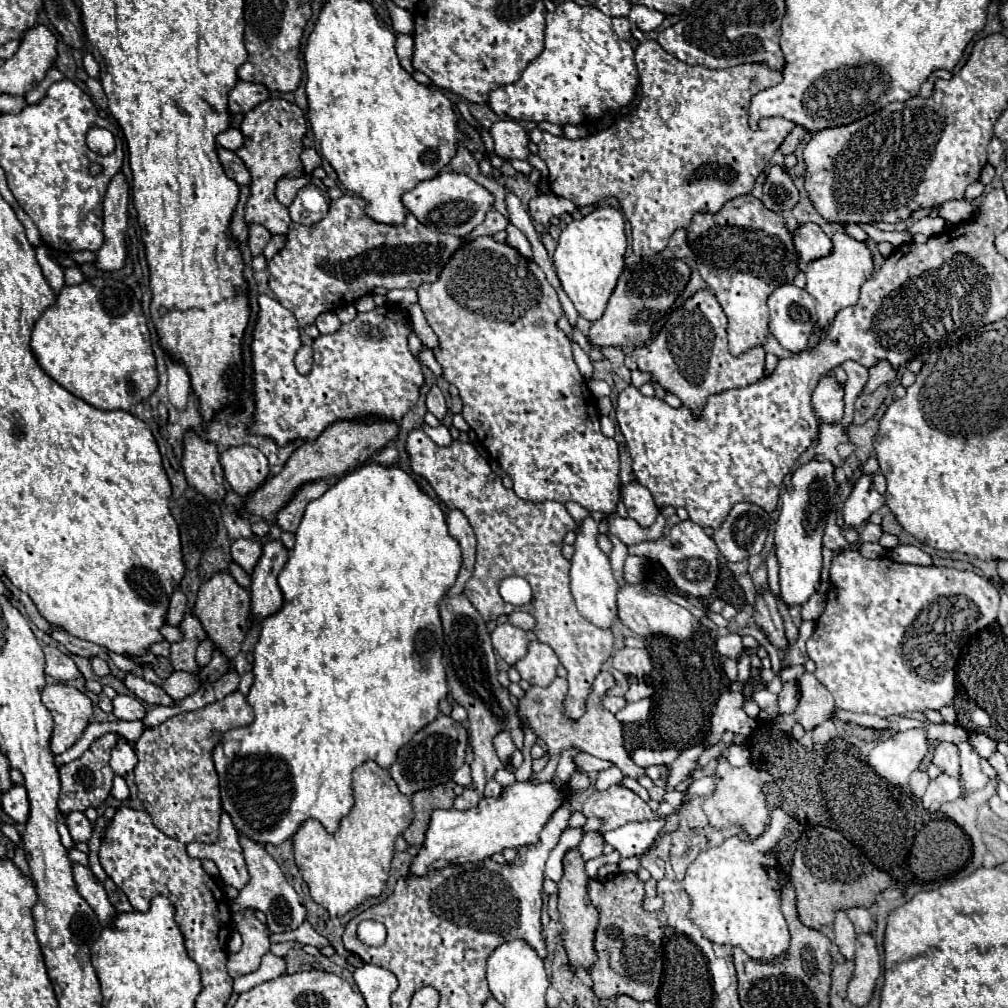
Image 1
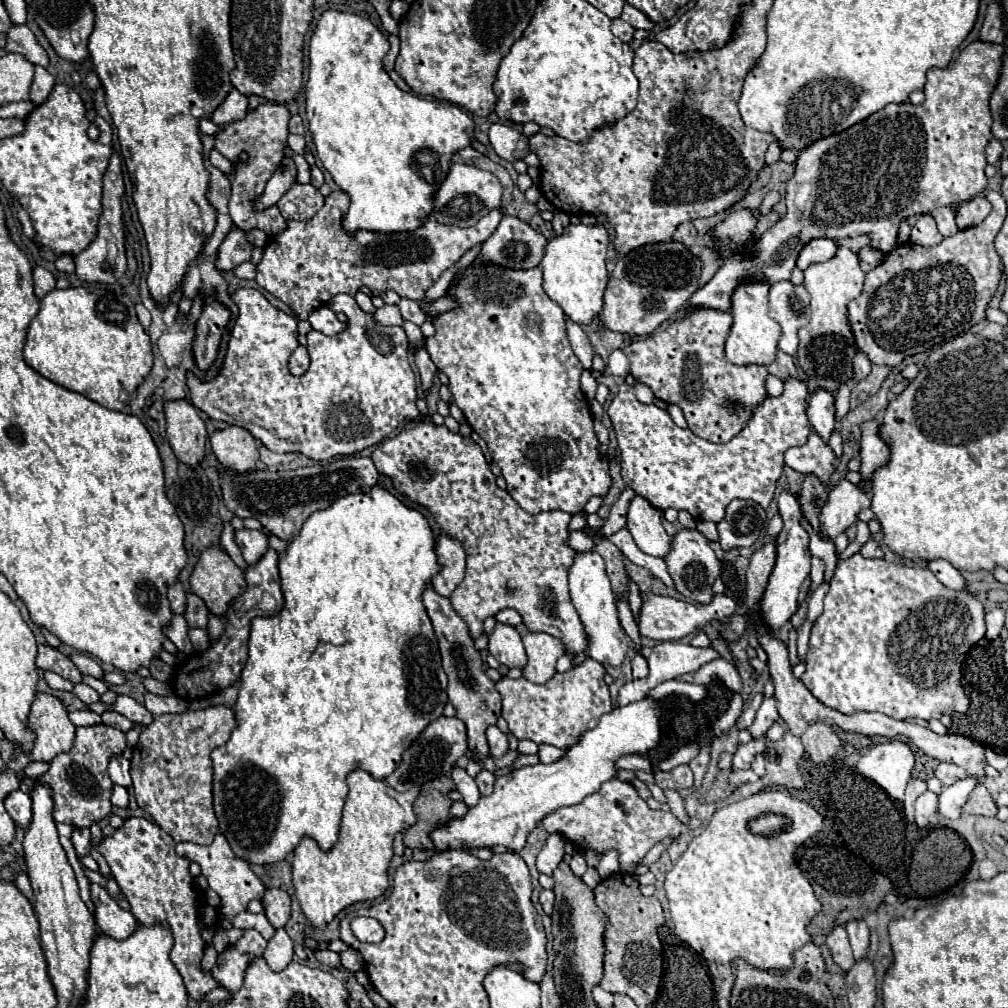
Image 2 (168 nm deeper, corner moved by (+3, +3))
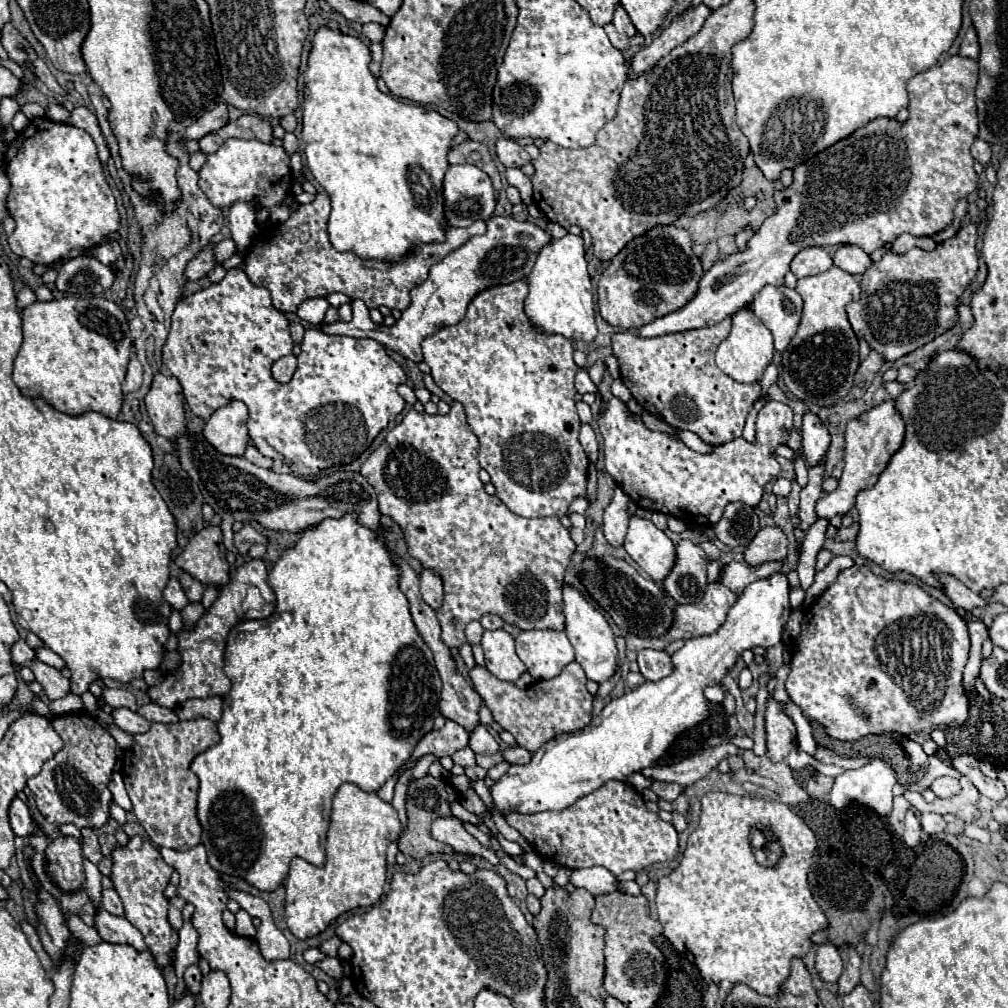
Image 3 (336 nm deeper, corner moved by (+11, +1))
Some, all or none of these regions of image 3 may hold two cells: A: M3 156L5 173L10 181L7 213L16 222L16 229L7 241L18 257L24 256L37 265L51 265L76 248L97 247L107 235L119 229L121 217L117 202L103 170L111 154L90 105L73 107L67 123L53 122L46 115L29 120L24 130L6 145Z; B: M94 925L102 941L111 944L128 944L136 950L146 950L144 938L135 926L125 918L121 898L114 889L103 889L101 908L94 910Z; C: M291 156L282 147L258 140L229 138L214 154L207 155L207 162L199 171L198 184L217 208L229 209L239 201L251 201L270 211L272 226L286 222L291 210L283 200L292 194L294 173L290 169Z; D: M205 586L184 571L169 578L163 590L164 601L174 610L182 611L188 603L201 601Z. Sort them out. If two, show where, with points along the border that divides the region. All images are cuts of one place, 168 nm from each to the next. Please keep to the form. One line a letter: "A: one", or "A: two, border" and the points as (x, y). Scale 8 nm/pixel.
A: two, border (67, 123), (79, 126), (91, 137), (96, 146), (96, 153), (102, 167)
B: two, border (101, 908), (113, 913), (124, 917)
C: one
D: two, border (177, 575), (181, 590), (189, 602)

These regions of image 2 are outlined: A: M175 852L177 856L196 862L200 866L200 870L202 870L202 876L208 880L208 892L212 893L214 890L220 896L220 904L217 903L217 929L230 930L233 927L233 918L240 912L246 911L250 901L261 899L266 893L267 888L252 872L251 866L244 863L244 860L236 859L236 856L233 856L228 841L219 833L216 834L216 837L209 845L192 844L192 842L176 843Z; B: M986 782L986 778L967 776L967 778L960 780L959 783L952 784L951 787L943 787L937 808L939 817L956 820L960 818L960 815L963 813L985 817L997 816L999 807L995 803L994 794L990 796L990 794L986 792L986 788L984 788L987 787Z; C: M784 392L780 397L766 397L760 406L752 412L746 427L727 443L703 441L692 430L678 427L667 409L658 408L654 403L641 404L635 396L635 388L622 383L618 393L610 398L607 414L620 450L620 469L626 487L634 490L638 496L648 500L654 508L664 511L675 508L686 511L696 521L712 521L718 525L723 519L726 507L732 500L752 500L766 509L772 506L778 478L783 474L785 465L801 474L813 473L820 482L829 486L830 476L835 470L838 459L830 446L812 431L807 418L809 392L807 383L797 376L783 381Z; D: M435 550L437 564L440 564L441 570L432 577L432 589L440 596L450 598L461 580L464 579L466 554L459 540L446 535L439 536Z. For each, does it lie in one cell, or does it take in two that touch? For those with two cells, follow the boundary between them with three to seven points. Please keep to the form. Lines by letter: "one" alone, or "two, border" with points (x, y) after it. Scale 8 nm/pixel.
A: one
B: two, border (985, 783), (978, 782), (971, 789), (967, 795), (967, 800), (961, 806), (963, 812)
C: two, border (811, 430), (803, 444), (792, 446), (784, 454), (785, 464)
D: one

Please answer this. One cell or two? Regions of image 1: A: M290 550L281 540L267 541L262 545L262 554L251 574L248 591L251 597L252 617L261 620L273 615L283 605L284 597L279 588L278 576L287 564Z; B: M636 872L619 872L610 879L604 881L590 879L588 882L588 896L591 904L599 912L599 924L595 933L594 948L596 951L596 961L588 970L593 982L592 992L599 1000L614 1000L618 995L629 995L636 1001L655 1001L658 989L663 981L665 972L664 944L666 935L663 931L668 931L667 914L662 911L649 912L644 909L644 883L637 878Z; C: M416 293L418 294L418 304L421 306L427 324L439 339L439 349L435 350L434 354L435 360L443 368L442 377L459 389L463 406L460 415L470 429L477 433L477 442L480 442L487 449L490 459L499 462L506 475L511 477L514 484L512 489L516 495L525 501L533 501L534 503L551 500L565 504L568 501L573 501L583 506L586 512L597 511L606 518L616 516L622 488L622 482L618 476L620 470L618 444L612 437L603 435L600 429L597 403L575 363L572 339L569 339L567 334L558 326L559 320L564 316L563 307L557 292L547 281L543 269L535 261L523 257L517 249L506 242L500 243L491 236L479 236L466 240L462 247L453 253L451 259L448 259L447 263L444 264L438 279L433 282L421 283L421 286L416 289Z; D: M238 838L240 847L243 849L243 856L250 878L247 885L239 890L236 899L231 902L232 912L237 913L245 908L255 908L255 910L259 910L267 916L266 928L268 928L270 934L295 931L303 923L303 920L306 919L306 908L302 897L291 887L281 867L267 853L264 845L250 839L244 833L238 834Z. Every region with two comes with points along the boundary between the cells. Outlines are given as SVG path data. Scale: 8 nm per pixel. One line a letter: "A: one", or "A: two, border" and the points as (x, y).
A: one
B: one
C: one
D: one

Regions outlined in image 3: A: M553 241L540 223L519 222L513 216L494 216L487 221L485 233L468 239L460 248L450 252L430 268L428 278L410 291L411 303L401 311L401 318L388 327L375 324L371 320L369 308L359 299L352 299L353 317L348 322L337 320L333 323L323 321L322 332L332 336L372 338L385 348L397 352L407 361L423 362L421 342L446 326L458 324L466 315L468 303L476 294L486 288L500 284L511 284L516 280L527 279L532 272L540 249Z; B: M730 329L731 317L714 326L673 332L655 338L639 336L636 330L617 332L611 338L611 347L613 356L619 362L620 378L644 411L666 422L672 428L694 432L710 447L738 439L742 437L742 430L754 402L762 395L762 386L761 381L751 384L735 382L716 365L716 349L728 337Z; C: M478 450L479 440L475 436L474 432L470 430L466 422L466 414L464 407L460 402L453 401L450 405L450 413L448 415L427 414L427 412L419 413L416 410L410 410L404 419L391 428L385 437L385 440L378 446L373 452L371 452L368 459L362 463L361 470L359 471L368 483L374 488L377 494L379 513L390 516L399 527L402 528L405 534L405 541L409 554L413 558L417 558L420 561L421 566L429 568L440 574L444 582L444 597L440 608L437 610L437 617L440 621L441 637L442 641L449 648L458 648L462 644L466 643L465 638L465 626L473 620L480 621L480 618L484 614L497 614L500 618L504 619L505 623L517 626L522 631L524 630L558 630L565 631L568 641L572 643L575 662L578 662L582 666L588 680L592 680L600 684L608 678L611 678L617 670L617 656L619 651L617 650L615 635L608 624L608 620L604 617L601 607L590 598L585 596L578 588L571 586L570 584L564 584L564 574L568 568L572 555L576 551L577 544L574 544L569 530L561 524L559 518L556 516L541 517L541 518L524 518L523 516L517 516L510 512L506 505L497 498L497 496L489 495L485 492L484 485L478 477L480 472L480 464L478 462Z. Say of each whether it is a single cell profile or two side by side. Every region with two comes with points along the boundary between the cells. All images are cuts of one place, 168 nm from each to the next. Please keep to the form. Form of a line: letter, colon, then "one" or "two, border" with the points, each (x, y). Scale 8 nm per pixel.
A: one
B: one
C: two, border (564, 584), (561, 587), (561, 591), (565, 630)

